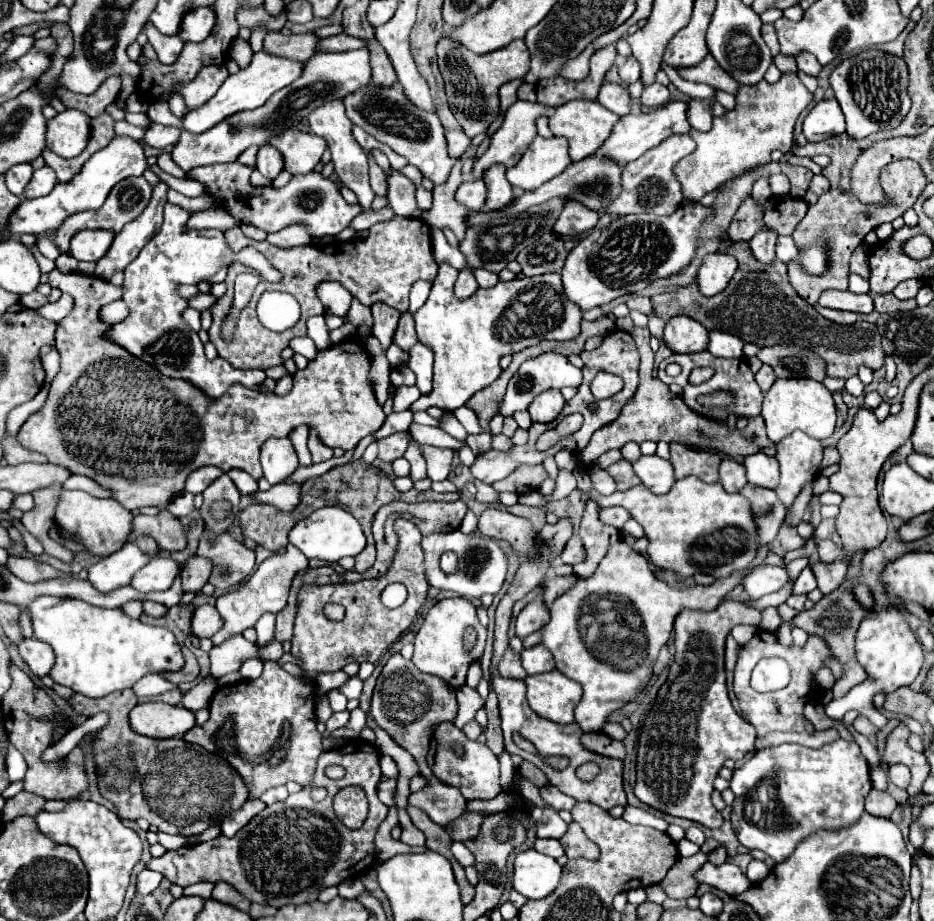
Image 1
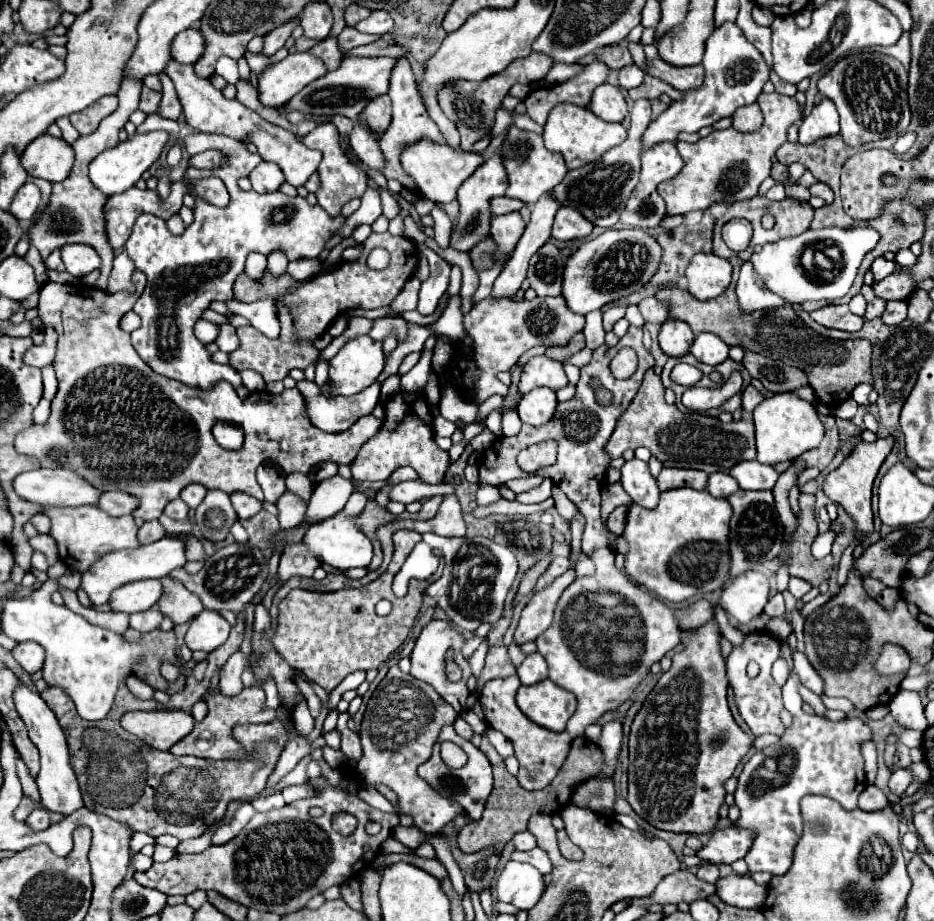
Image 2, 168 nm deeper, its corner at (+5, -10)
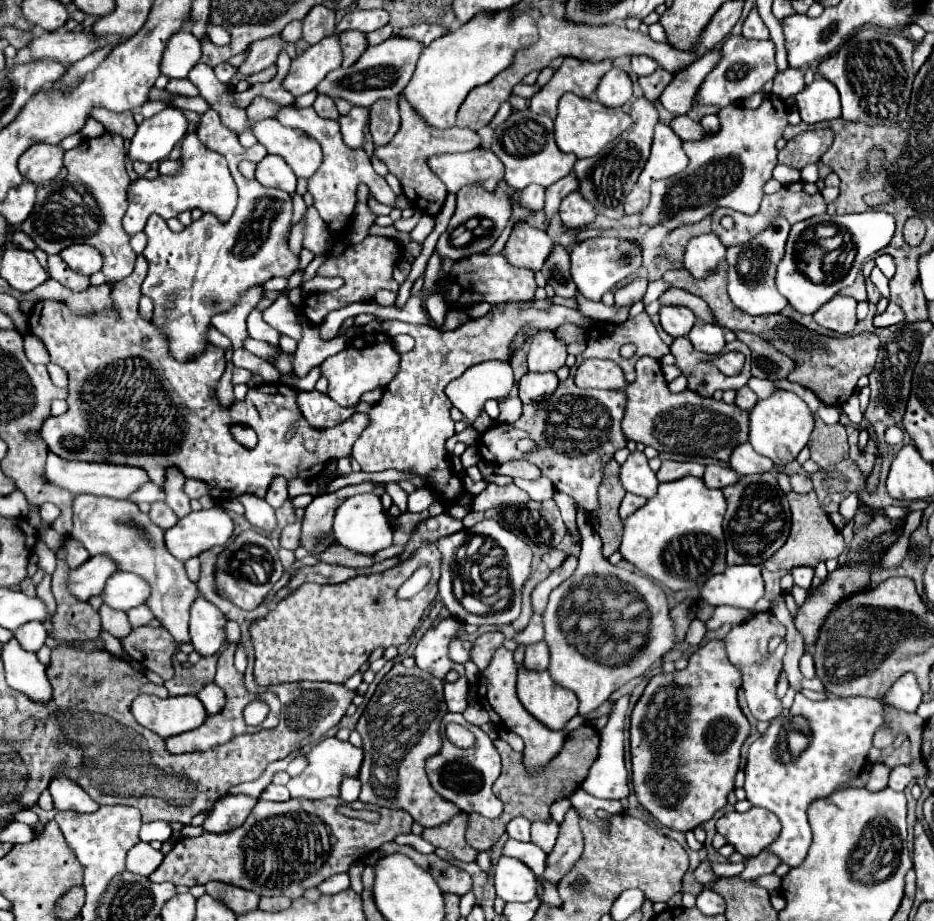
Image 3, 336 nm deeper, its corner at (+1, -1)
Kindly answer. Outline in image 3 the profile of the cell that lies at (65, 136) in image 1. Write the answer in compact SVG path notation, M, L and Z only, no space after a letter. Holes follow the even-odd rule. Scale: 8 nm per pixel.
M36 143L18 161L20 173L40 185L42 181L52 181L64 167L64 149L60 145Z

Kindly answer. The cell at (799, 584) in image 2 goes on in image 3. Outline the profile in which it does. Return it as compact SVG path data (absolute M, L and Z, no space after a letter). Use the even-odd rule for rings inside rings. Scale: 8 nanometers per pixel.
M796 567L790 571L792 577L794 577L794 583L802 589L810 589L810 583L812 583L812 577L814 577L814 569L812 567Z

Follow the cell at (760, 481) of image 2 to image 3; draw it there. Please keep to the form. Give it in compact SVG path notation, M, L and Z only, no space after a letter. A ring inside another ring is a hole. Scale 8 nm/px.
M750 443L738 445L730 457L730 467L738 475L752 475L752 473L766 473L774 465L764 455L758 455Z

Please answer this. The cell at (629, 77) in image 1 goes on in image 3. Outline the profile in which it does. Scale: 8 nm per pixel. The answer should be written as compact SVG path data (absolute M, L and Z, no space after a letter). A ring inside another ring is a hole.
M634 55L630 63L632 63L632 71L634 71L638 77L650 75L650 73L654 73L654 71L658 69L656 61L652 61L652 59L646 57L646 55Z

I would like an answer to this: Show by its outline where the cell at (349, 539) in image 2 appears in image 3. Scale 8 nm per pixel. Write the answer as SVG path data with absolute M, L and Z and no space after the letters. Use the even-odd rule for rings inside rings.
M362 493L362 495L354 495L348 497L334 515L334 535L336 535L336 543L362 553L362 555L372 555L384 547L392 545L392 529L386 517L386 511L382 509L380 497L374 493Z

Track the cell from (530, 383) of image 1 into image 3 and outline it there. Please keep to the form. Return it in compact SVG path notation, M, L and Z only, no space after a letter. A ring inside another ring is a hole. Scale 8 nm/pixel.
M538 331L530 341L528 351L528 371L544 373L558 371L566 365L566 347L560 343L552 331Z

